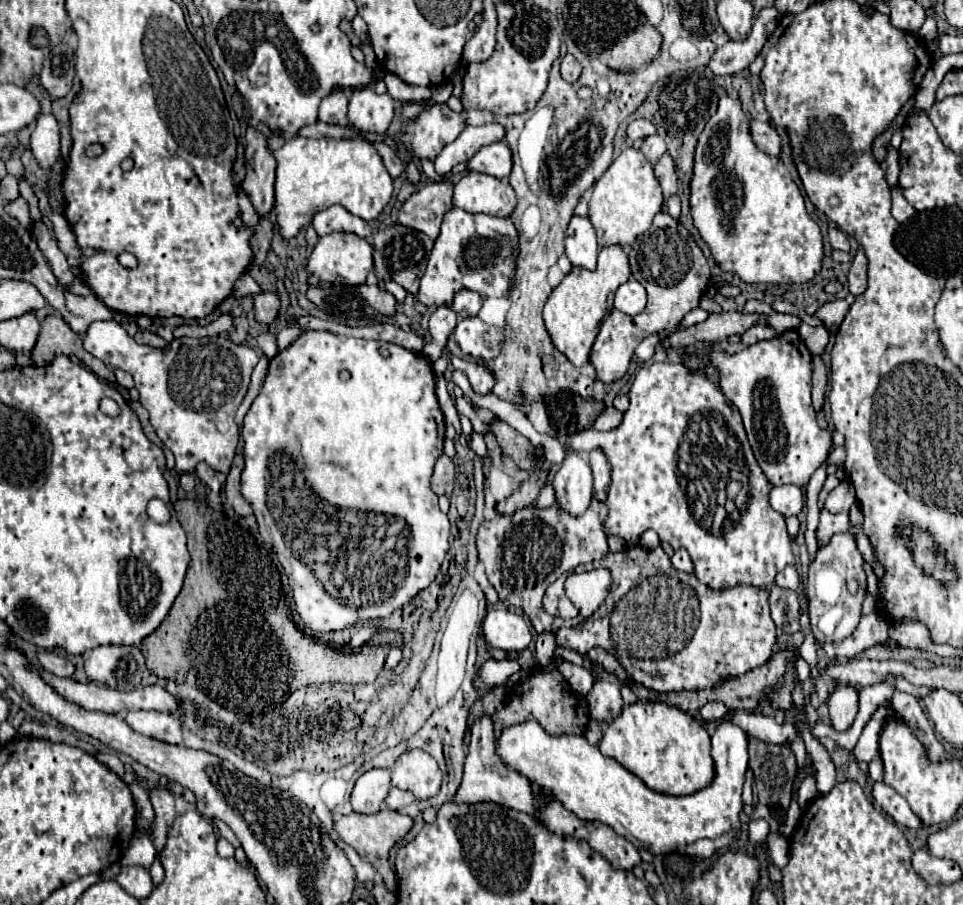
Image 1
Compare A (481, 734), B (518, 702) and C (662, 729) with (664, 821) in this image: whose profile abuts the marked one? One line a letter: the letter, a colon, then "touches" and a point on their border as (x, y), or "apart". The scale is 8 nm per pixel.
A: touches (508, 767)
B: touches (542, 728)
C: touches (656, 790)

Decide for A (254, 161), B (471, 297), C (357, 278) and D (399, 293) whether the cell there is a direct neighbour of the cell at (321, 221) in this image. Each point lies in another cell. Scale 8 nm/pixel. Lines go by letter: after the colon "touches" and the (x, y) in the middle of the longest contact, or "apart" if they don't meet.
A: apart
B: apart
C: touches (344, 231)
D: apart

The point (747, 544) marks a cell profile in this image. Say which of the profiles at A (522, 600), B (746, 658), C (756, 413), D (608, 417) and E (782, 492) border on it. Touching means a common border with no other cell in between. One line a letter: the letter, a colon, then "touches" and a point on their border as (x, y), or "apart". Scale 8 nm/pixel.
A: touches (607, 518)
B: touches (728, 587)
C: touches (738, 412)
D: touches (618, 425)
E: touches (772, 506)

